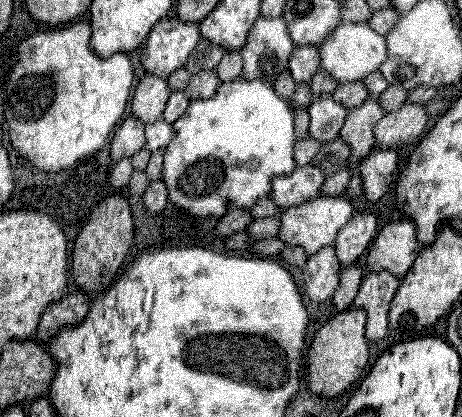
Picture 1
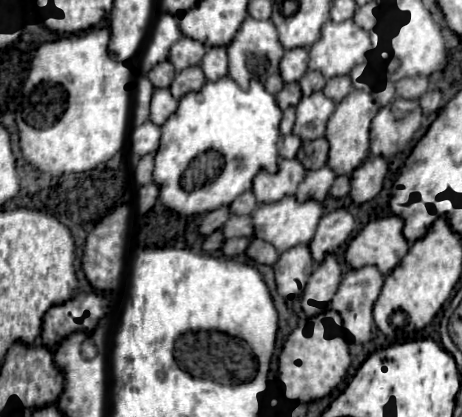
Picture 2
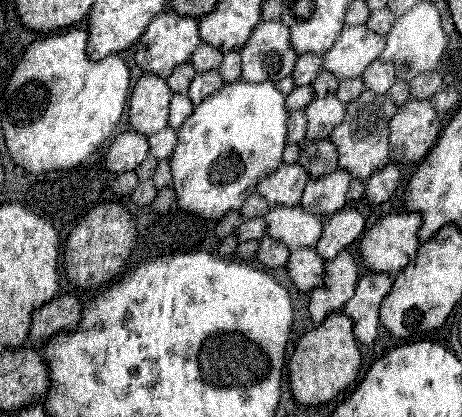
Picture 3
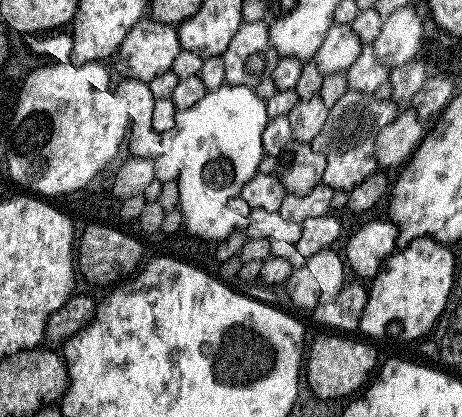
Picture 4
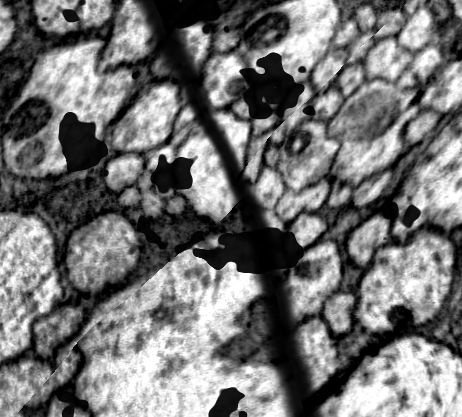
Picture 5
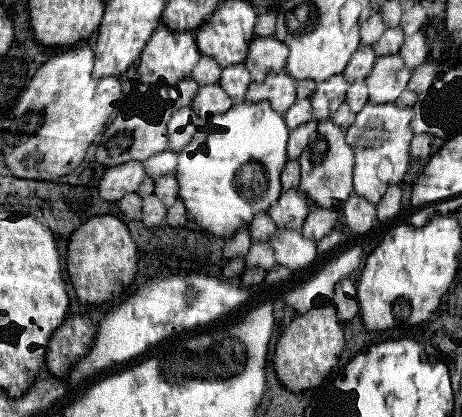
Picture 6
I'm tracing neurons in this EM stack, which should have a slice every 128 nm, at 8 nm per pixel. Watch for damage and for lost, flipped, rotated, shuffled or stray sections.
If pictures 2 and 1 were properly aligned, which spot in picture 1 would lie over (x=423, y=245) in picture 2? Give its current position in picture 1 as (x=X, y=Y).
(x=435, y=246)

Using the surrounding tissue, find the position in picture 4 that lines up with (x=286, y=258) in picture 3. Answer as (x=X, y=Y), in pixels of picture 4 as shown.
(x=293, y=278)

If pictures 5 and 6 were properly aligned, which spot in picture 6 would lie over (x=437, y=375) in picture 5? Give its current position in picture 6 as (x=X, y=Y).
(x=421, y=381)

